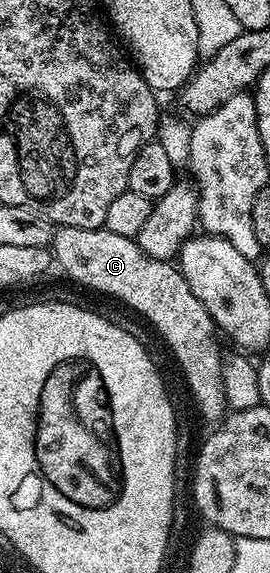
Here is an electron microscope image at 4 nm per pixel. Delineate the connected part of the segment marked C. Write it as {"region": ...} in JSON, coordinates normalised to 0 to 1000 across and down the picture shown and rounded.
{"region":[[[248,393],[204,398],[193,449],[207,462],[219,462],[281,496],[422,518],[511,548],[533,550],[570,567],[637,613],[711,693],[763,733],[800,738],[841,723],[844,709],[826,682],[830,620],[815,616],[800,595],[804,569],[770,550],[767,538],[696,501],[693,489],[681,487],[670,471],[641,457],[563,452],[530,440],[500,415],[437,410],[430,405],[400,403],[389,396],[315,400],[311,396],[252,396]]]}

